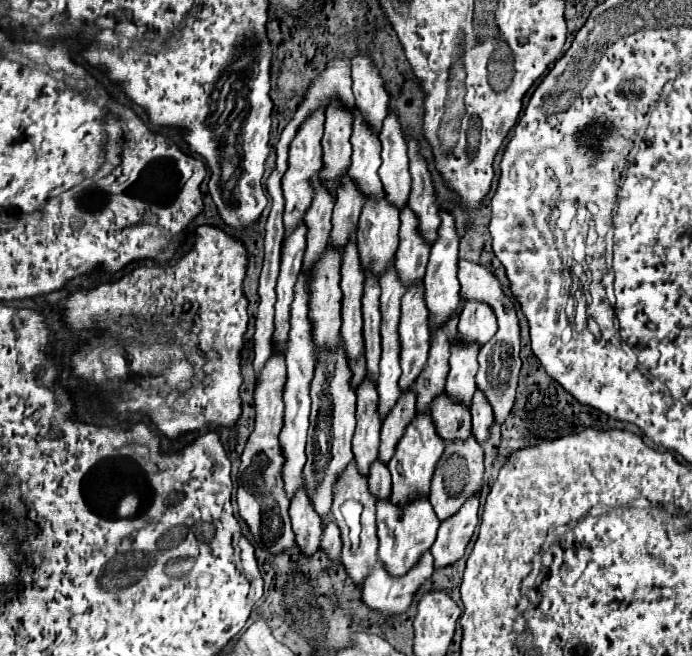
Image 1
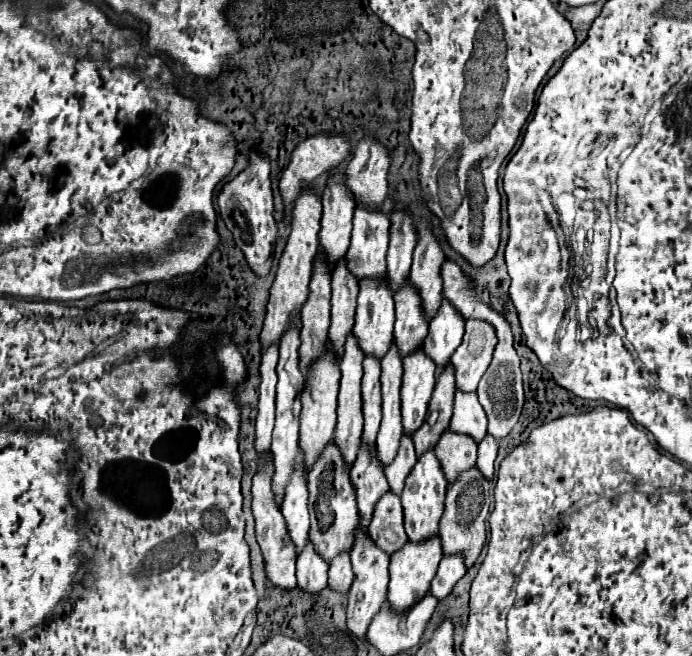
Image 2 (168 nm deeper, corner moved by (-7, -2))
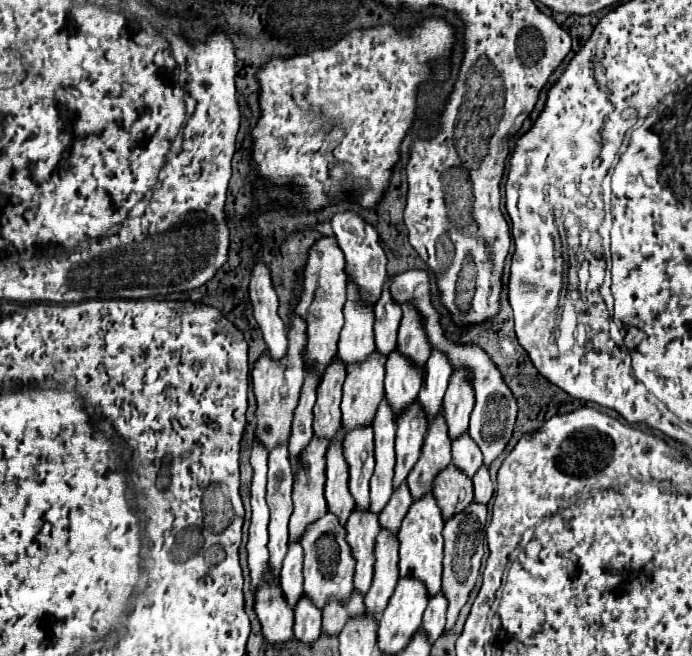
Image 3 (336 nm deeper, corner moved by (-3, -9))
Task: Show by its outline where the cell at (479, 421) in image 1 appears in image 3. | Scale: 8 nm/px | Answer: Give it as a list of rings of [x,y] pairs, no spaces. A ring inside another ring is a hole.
[[[482,466],[480,468],[480,474],[476,474],[476,478],[472,478],[472,482],[474,482],[474,502],[488,504],[490,498],[492,498],[492,492],[494,492],[494,486],[492,486],[490,474],[488,474],[488,468]]]

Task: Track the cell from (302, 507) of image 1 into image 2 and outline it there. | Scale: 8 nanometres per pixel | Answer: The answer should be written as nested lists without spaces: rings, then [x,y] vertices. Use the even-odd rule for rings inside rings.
[[[308,541],[298,555],[296,563],[296,577],[298,587],[304,591],[322,591],[328,585],[328,561],[316,553],[314,543]]]

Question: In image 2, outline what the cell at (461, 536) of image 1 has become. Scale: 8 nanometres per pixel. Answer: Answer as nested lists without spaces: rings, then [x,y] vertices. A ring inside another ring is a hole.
[[[462,553],[442,555],[440,567],[430,585],[430,593],[436,599],[444,599],[464,573],[466,573],[466,557]]]

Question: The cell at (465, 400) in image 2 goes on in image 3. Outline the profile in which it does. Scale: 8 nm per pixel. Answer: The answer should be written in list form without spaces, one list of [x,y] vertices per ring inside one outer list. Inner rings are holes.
[[[468,434],[452,442],[452,466],[464,472],[468,478],[472,478],[482,466],[480,448],[476,448],[476,444],[472,442],[472,438],[468,438]]]

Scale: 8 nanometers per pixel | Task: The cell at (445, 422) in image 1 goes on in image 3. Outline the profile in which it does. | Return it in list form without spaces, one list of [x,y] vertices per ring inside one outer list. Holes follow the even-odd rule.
[[[448,466],[436,476],[434,498],[442,510],[444,520],[450,520],[454,514],[464,510],[472,502],[472,480],[464,478],[460,470]]]

